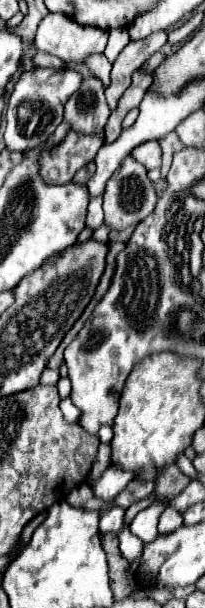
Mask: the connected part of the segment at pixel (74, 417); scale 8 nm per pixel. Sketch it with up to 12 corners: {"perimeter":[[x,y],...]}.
{"perimeter":[[69,398],[59,408],[67,422],[77,424],[83,414]]}

